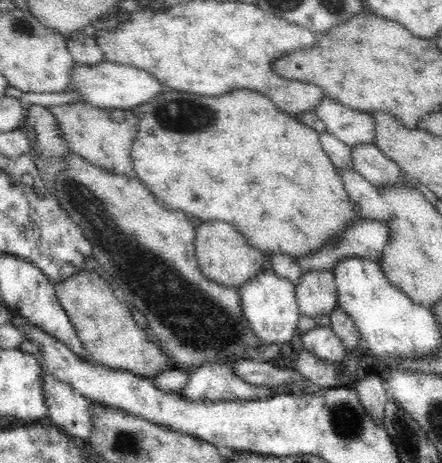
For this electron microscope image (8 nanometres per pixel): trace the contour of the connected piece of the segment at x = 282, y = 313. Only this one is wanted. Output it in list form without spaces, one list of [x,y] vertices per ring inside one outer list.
[[[270,269],[256,274],[255,278],[249,279],[249,282],[239,287],[239,291],[242,292],[243,312],[257,337],[266,344],[275,342],[289,345],[291,337],[297,330],[297,320],[301,315],[296,284],[287,276],[280,277]]]

